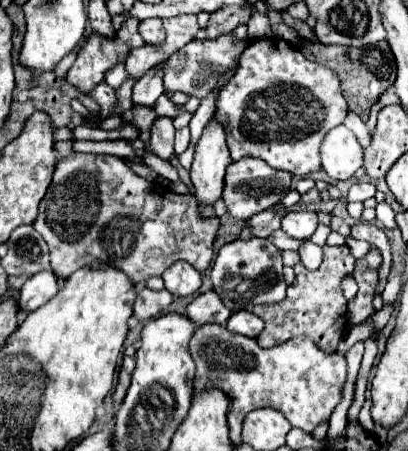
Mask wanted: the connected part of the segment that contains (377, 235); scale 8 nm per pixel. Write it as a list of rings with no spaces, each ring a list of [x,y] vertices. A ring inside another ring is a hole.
[[[357,223],[353,227],[353,233],[355,233],[355,239],[363,239],[363,241],[377,245],[377,249],[381,251],[381,257],[383,257],[383,263],[379,267],[379,277],[387,277],[391,271],[391,247],[389,247],[385,231],[373,223]]]

